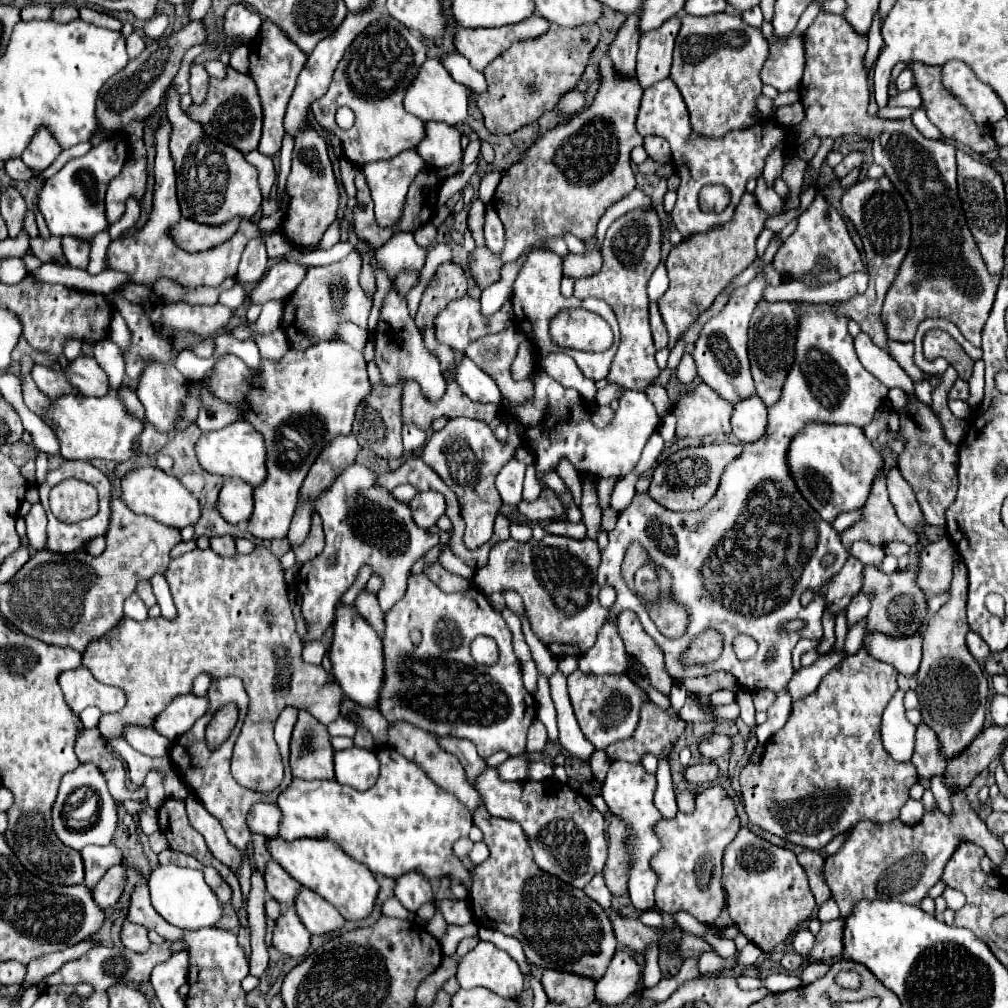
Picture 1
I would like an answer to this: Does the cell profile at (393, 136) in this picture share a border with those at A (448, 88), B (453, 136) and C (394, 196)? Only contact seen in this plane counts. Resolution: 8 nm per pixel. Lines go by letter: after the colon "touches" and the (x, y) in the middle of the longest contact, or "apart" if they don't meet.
A: touches (406, 92)
B: touches (422, 136)
C: touches (388, 158)

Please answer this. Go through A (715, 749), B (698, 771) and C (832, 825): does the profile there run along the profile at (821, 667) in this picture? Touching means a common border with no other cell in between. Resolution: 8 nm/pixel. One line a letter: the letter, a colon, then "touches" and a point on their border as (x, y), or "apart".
A: apart
B: apart
C: touches (820, 681)

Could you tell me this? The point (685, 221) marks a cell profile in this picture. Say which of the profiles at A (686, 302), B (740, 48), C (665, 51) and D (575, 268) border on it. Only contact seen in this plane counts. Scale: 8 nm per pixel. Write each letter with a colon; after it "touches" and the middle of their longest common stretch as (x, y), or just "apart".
A: touches (720, 222)
B: touches (684, 102)
C: touches (656, 81)
D: apart

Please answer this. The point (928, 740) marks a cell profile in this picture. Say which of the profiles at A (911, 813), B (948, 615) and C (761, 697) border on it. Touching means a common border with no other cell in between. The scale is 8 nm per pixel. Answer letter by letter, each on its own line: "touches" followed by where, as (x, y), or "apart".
A: apart
B: touches (936, 739)
C: apart

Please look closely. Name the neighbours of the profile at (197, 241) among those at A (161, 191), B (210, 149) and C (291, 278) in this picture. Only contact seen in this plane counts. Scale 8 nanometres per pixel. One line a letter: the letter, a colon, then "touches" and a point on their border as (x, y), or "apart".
A: touches (201, 249)
B: touches (209, 223)
C: apart

